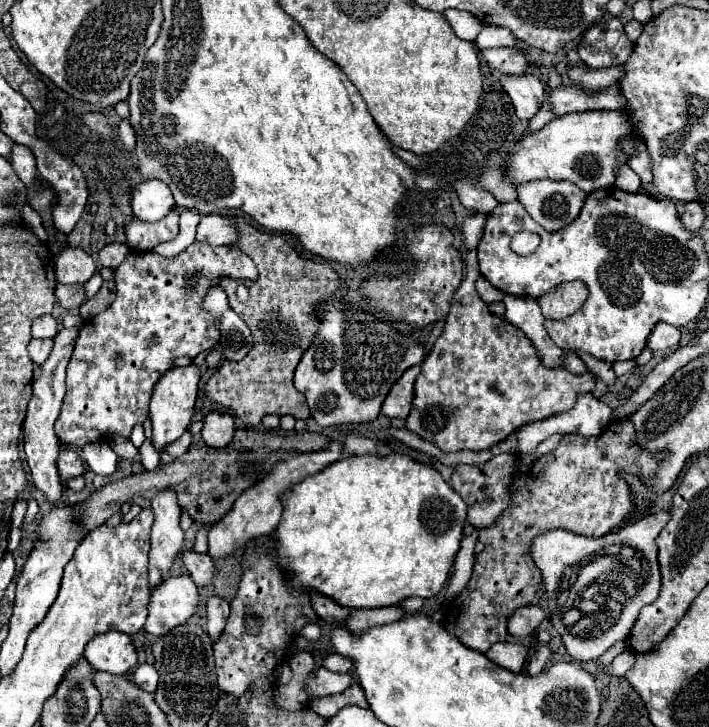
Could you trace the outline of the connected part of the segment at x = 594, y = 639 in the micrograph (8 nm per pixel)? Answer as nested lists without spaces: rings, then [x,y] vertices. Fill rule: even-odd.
[[[660,510],[632,524],[626,524],[624,528],[610,532],[602,538],[572,534],[568,530],[552,530],[550,534],[534,538],[530,554],[540,568],[546,584],[550,622],[554,630],[562,636],[568,654],[576,662],[596,660],[616,642],[624,640],[630,634],[630,628],[634,626],[640,610],[658,598],[660,572],[656,558],[656,538],[668,522],[670,510]],[[610,546],[614,546],[616,550],[616,554],[612,554],[616,558],[616,570],[600,574],[592,582],[592,586],[588,584],[574,594],[574,576],[578,578],[582,564],[586,564],[588,558],[594,556],[598,550],[606,550]]]

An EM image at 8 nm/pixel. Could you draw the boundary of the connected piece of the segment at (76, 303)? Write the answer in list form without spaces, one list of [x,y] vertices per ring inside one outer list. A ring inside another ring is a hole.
[[[58,284],[56,286],[56,298],[62,304],[62,308],[76,312],[84,302],[86,302],[86,292],[84,292],[84,284]]]

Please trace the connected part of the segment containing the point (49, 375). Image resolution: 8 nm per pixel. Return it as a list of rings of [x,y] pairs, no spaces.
[[[70,328],[70,330],[60,330],[52,340],[54,340],[54,348],[48,356],[48,360],[40,366],[42,374],[40,378],[32,384],[32,400],[28,404],[28,414],[24,420],[24,452],[26,452],[26,460],[30,466],[30,474],[32,474],[32,482],[36,488],[40,488],[48,500],[52,504],[58,504],[60,496],[62,496],[62,484],[60,484],[60,476],[56,470],[56,454],[58,454],[58,444],[60,440],[54,434],[54,422],[60,414],[60,406],[62,406],[62,398],[66,392],[66,366],[68,360],[72,356],[76,338],[80,334],[80,328]]]

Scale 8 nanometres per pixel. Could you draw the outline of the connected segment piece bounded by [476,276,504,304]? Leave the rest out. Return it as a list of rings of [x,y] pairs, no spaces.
[[[478,276],[476,280],[476,292],[480,294],[480,298],[490,304],[490,302],[500,302],[504,298],[504,292],[500,292],[498,288],[494,288],[484,276]]]

